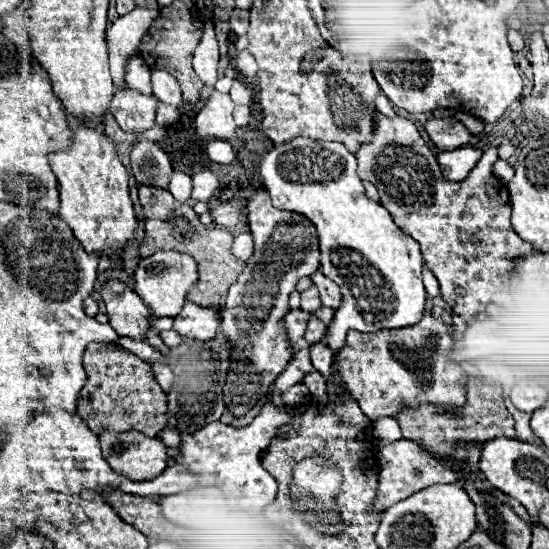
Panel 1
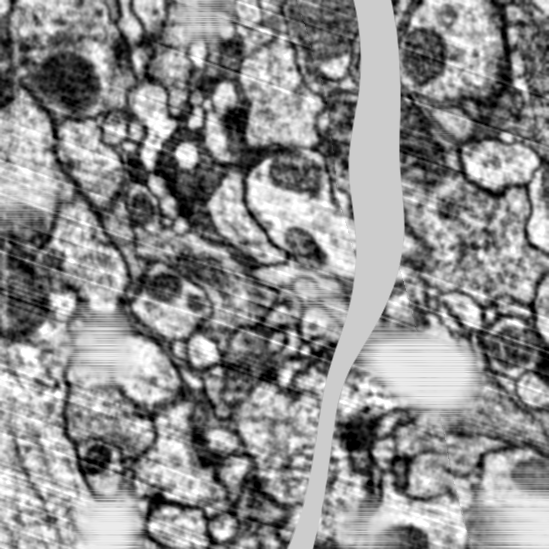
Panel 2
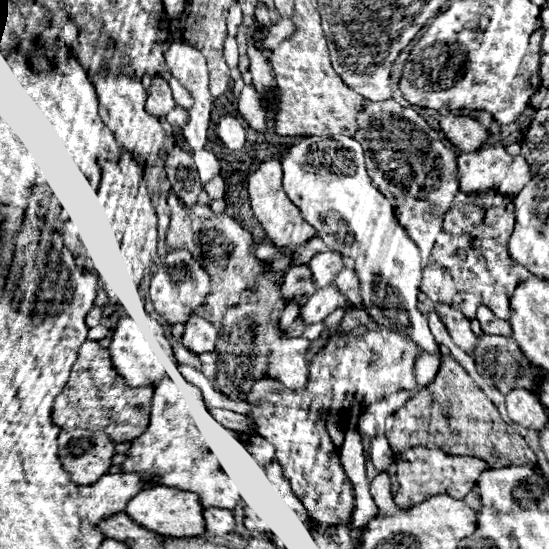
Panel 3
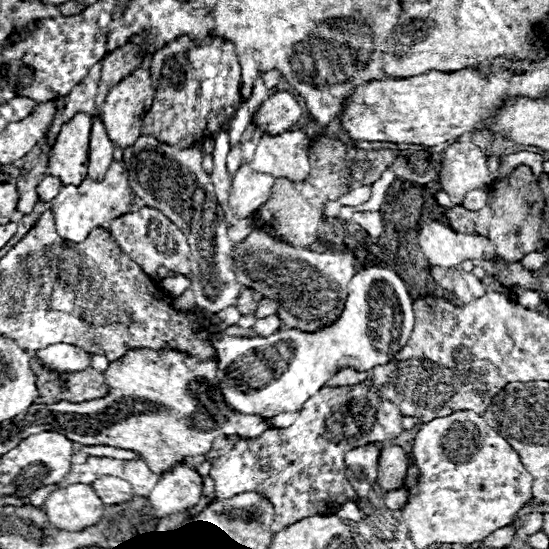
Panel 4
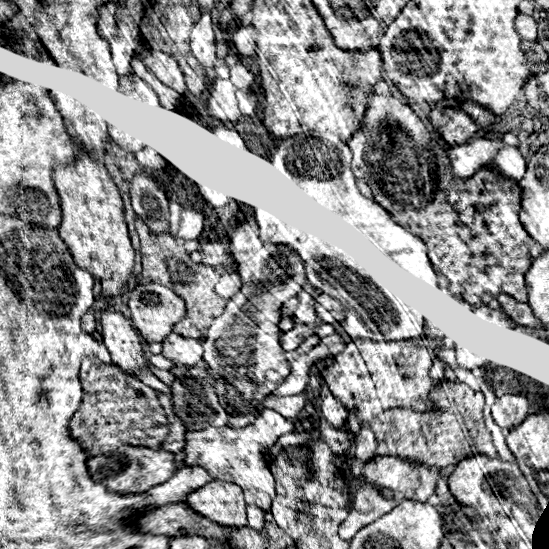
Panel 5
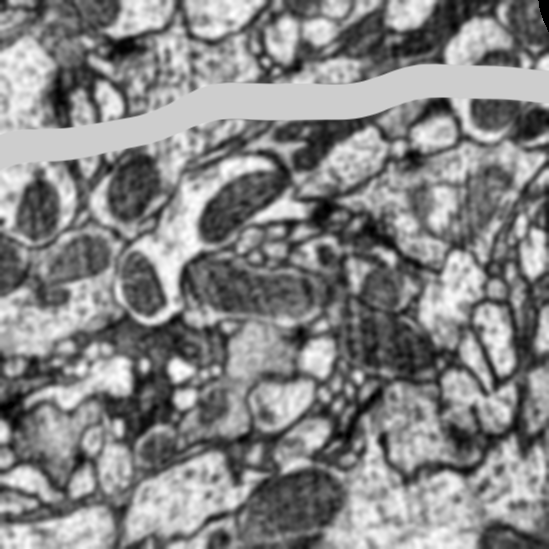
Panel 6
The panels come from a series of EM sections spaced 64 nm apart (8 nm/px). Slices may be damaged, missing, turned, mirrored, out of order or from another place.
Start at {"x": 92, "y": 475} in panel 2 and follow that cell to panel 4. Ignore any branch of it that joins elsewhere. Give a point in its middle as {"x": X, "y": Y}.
{"x": 124, "y": 107}

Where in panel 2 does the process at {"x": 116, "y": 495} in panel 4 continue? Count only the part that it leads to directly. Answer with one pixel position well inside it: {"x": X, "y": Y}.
{"x": 533, "y": 389}

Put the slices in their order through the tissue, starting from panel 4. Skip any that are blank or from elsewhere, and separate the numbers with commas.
4, 6, 1, 5, 3, 2

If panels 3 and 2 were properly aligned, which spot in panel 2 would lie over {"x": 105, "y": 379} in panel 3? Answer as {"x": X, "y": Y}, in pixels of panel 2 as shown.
{"x": 106, "y": 387}

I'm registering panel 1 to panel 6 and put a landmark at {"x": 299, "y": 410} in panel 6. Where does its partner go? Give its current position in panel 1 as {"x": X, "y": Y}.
{"x": 149, "y": 298}

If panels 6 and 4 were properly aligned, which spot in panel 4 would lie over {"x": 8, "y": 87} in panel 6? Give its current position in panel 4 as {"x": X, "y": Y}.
{"x": 454, "y": 510}

